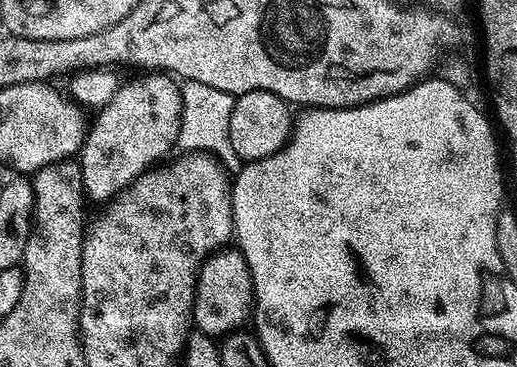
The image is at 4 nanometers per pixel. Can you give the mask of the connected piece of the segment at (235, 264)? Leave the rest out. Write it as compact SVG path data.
M222 249L208 257L198 273L198 283L195 285L192 324L198 332L216 339L240 330L244 326L242 324L254 314L252 273L242 253L237 249L229 250Z

